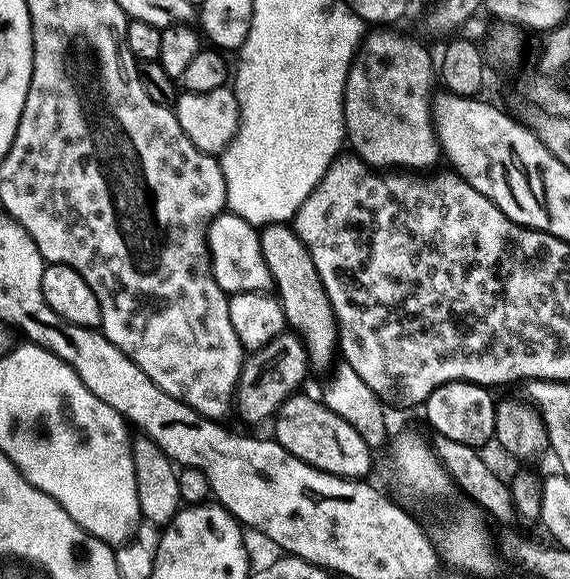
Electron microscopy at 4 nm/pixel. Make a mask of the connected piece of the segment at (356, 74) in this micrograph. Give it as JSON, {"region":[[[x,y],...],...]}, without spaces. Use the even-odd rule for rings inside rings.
{"region":[[[371,29],[356,50],[342,97],[346,138],[367,167],[422,168],[418,166],[440,158],[428,109],[430,54],[416,39],[394,29]]]}

